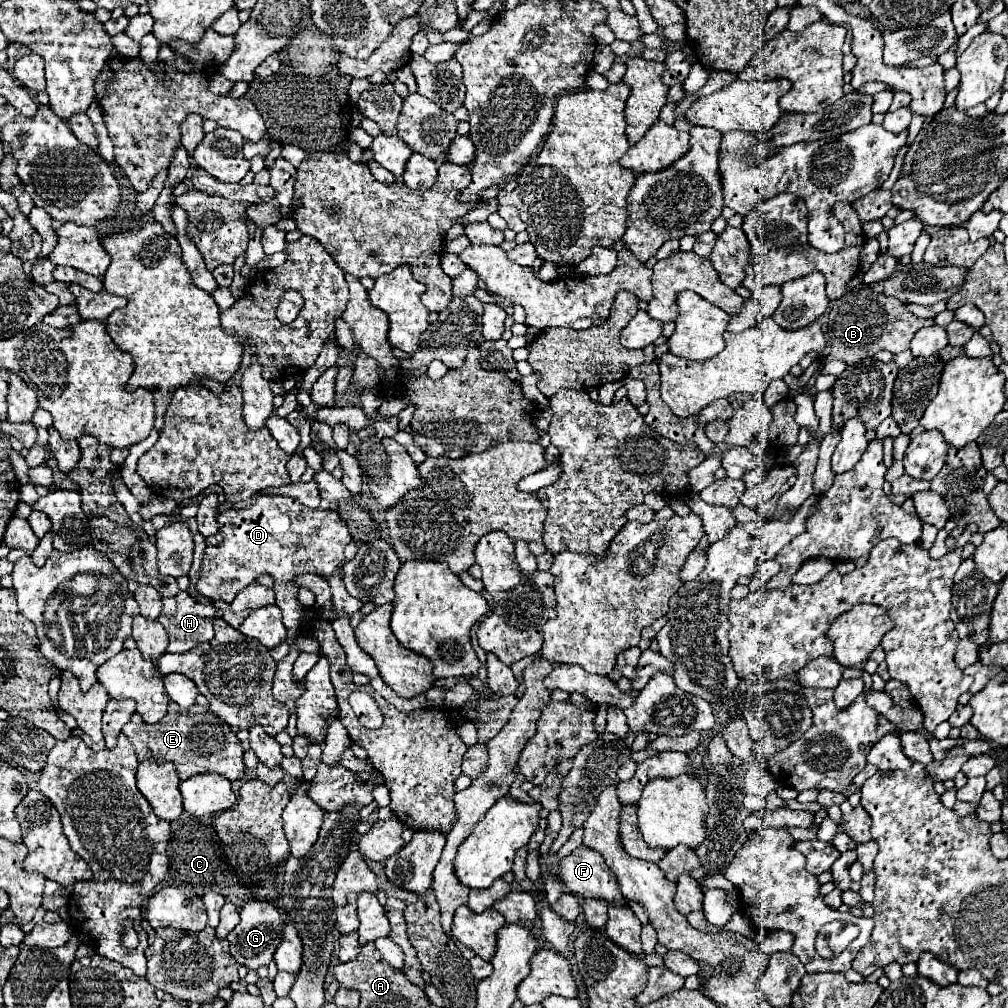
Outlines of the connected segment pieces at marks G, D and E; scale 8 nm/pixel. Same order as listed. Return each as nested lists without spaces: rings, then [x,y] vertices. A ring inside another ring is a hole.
[[[256,900],[246,902],[240,908],[240,924],[226,938],[230,942],[230,954],[236,958],[238,964],[242,964],[242,966],[246,966],[250,970],[258,970],[260,966],[268,966],[272,962],[274,950],[280,944],[284,922],[286,922],[284,910],[276,908],[274,904],[256,902]]]
[[[260,496],[250,508],[244,510],[224,510],[216,514],[222,542],[218,546],[206,546],[202,558],[200,578],[194,582],[194,590],[216,602],[232,602],[234,596],[252,584],[260,574],[270,574],[274,578],[276,590],[276,606],[282,610],[284,626],[288,628],[288,642],[292,644],[290,654],[278,662],[274,674],[274,698],[278,702],[296,700],[302,694],[304,684],[296,684],[292,680],[292,664],[300,654],[294,648],[294,636],[306,634],[306,624],[314,618],[314,612],[304,612],[304,606],[296,600],[298,586],[288,586],[298,574],[312,572],[320,576],[328,576],[336,572],[344,562],[344,548],[352,540],[346,524],[342,524],[340,516],[332,510],[312,510],[292,498],[284,496]]]
[[[170,702],[166,716],[158,724],[146,724],[138,714],[124,724],[122,734],[130,738],[134,744],[136,756],[140,762],[144,760],[158,760],[158,762],[172,762],[180,780],[188,780],[202,772],[216,772],[228,780],[242,778],[244,762],[242,762],[242,744],[236,734],[230,730],[228,724],[218,720],[218,716],[206,712],[200,706],[192,706],[182,710],[178,704]]]

